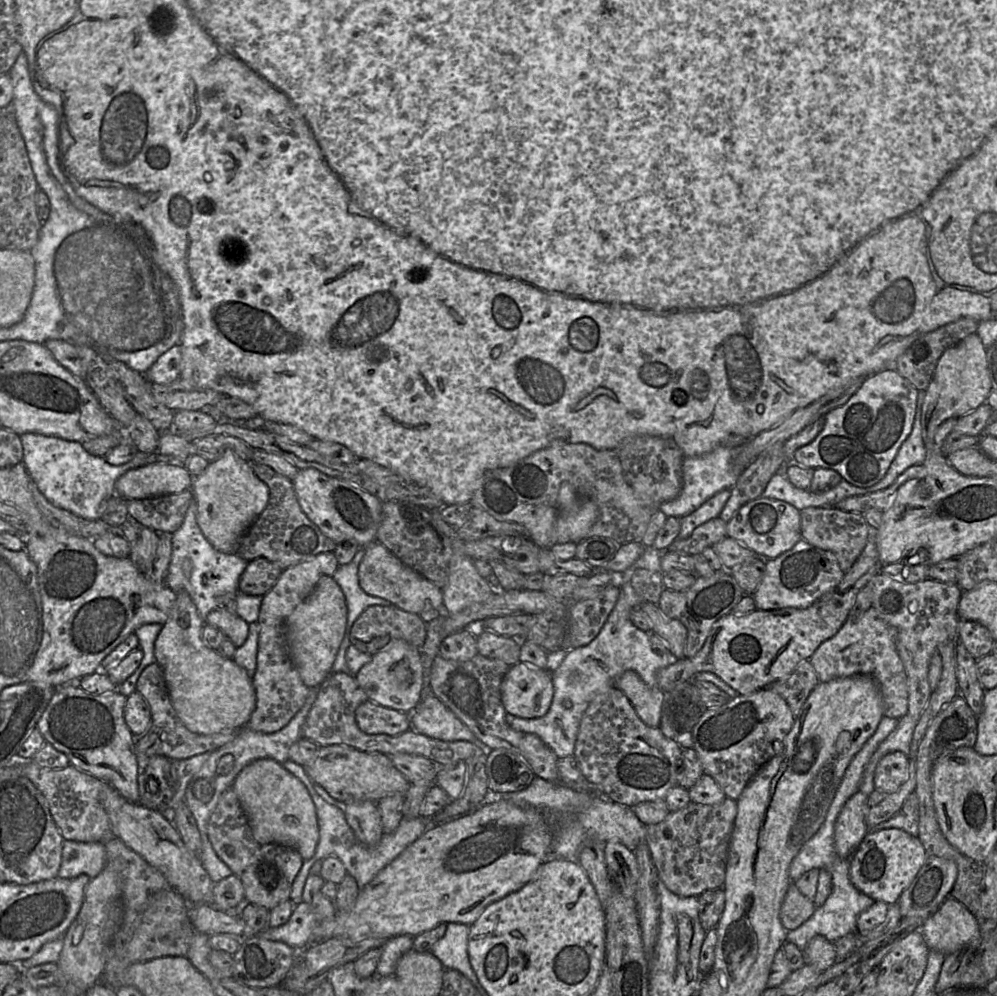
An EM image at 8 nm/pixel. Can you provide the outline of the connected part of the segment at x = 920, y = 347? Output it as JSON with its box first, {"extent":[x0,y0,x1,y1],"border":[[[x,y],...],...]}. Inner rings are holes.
{"extent":[892,318,977,391],"border":[[[962,318],[925,333],[897,357],[892,367],[918,391],[926,391],[943,352],[976,333],[977,328],[977,321]]]}

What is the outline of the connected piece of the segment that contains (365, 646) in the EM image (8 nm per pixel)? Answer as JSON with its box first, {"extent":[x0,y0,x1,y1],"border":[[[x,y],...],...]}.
{"extent":[351,606,426,656],"border":[[[370,606],[355,621],[351,633],[351,644],[359,651],[373,656],[381,651],[391,639],[404,640],[418,650],[426,639],[426,623],[418,614],[401,610],[395,606]]]}

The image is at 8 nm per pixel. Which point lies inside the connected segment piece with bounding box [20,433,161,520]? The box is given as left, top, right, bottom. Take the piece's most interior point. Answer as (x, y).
(59, 468)

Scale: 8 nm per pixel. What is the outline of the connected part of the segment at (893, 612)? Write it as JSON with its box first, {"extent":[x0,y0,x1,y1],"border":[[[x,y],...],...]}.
{"extent":[867,573,962,720],"border":[[[877,573],[868,583],[867,585],[869,585],[872,588],[873,591],[873,602],[872,602],[872,607],[874,607],[876,609],[876,611],[878,612],[878,614],[880,615],[880,617],[890,626],[890,628],[892,628],[892,635],[893,638],[895,640],[895,644],[896,644],[896,650],[898,652],[898,655],[903,663],[904,666],[904,670],[907,676],[907,686],[908,686],[908,714],[910,716],[912,716],[915,720],[918,720],[923,712],[923,710],[925,709],[929,698],[931,696],[931,693],[933,691],[931,691],[930,686],[929,686],[929,681],[928,681],[928,670],[929,670],[929,664],[930,664],[930,660],[931,657],[933,656],[933,654],[938,651],[938,645],[947,641],[947,640],[954,640],[955,644],[956,644],[956,638],[958,638],[958,627],[959,627],[959,621],[960,618],[958,617],[958,605],[960,602],[960,598],[962,595],[962,590],[961,588],[957,585],[957,584],[953,584],[953,583],[944,583],[944,582],[940,582],[937,580],[933,580],[933,579],[926,579],[923,581],[918,581],[915,583],[903,583],[900,582],[884,573]]]}

